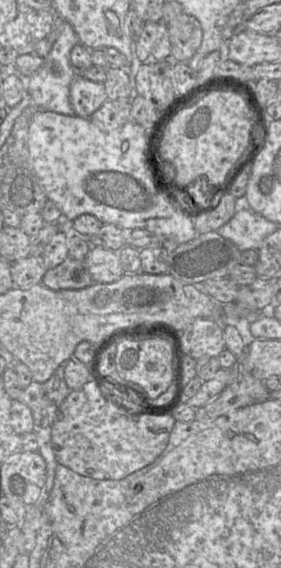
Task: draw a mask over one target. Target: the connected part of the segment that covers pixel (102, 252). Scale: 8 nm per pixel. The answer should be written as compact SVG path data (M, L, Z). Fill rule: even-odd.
M91 247L83 262L94 283L112 283L126 274L118 252L102 247Z

